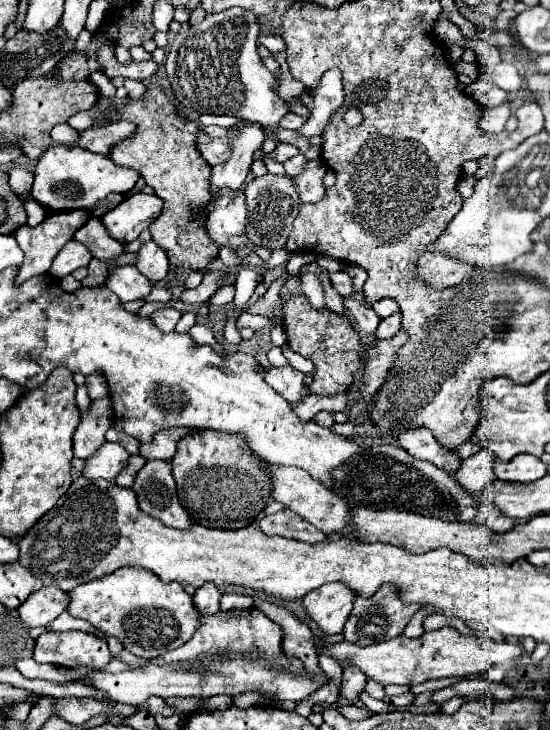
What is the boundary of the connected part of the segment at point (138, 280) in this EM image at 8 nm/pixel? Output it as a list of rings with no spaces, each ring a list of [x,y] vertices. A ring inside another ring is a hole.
[[[119,266],[109,274],[105,286],[115,292],[121,302],[145,300],[153,288],[149,278],[145,278],[135,266]]]

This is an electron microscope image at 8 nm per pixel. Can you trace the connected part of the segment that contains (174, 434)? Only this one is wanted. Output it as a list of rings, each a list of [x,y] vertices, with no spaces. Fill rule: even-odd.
[[[169,428],[169,430],[159,430],[157,434],[153,434],[153,442],[141,444],[139,446],[139,454],[147,460],[171,460],[175,454],[175,444],[187,434],[189,430],[177,430],[177,428]]]

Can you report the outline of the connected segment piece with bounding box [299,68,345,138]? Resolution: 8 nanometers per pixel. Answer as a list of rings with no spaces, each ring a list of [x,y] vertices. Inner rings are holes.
[[[337,68],[327,70],[317,88],[305,88],[301,94],[301,102],[309,108],[311,116],[301,126],[301,134],[311,138],[315,134],[321,134],[327,122],[331,120],[331,114],[335,114],[343,106],[343,86],[341,86],[341,72]]]

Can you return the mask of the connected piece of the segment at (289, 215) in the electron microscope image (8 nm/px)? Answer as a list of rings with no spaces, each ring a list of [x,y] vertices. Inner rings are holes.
[[[261,176],[261,178],[253,178],[247,186],[245,186],[245,198],[247,198],[247,208],[249,208],[249,224],[247,224],[247,238],[255,244],[255,246],[265,246],[269,250],[275,248],[283,248],[289,232],[293,228],[293,220],[297,218],[299,212],[299,194],[297,188],[293,186],[291,178],[287,176]]]

